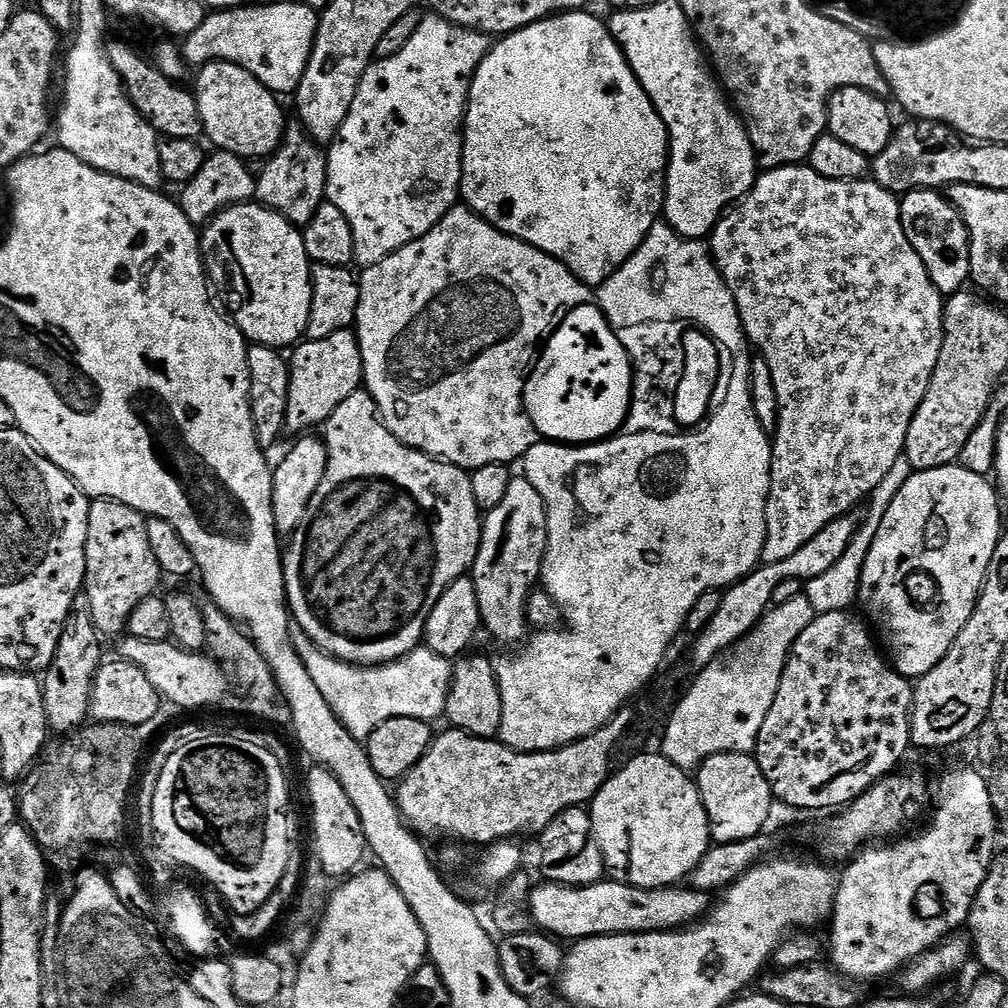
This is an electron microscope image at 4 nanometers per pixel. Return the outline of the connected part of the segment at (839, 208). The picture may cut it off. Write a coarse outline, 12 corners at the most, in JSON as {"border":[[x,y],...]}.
{"border":[[871,178],[710,237],[778,394],[763,563],[904,455],[945,297]]}

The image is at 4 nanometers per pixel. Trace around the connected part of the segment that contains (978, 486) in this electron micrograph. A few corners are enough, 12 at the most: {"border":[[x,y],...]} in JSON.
{"border":[[913,471],[862,566],[892,667],[930,674],[1002,535],[988,476]]}

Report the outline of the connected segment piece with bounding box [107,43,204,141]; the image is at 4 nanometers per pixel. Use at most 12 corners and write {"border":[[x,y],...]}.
{"border":[[128,44],[107,45],[128,101],[161,137],[199,141],[198,102]]}

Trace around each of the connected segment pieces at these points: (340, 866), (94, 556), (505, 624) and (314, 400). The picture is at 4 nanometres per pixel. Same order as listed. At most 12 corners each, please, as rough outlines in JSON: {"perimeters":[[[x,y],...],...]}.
{"perimeters":[[[319,766],[308,776],[314,854],[328,877],[366,857],[358,810]],[[88,506],[83,591],[101,637],[127,629],[162,573],[145,516]],[[514,478],[482,520],[470,575],[500,644],[530,632],[544,571],[542,494]],[[355,331],[292,354],[284,427],[324,425],[364,382]]]}

